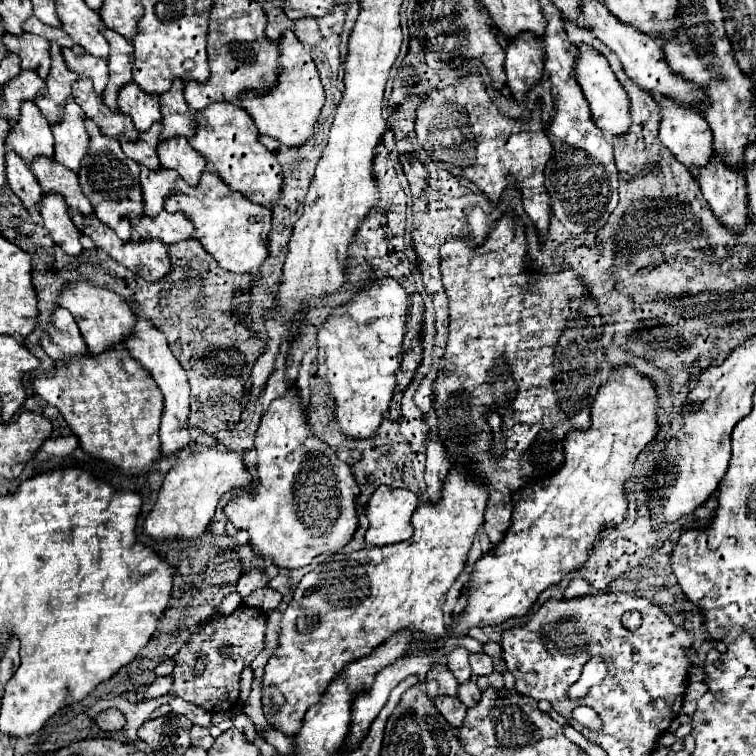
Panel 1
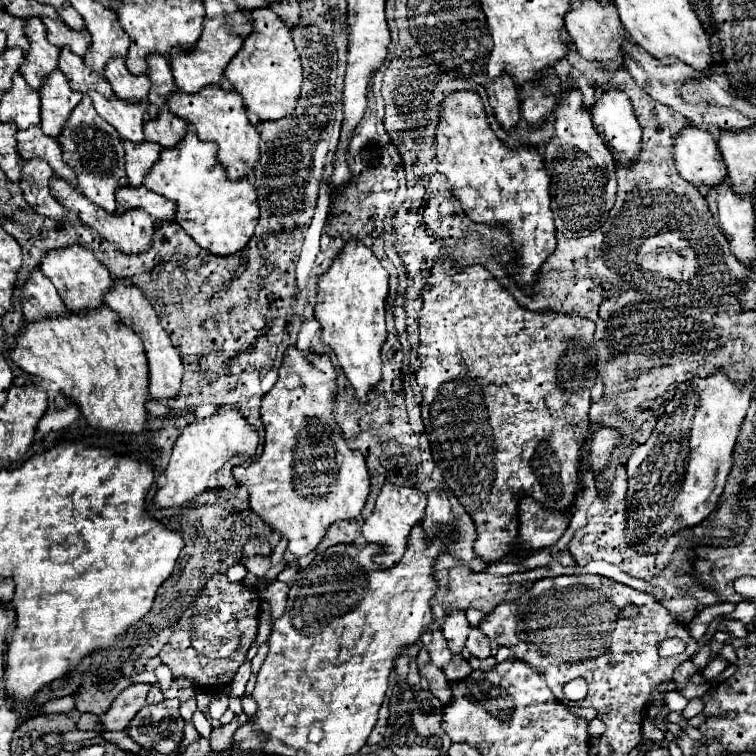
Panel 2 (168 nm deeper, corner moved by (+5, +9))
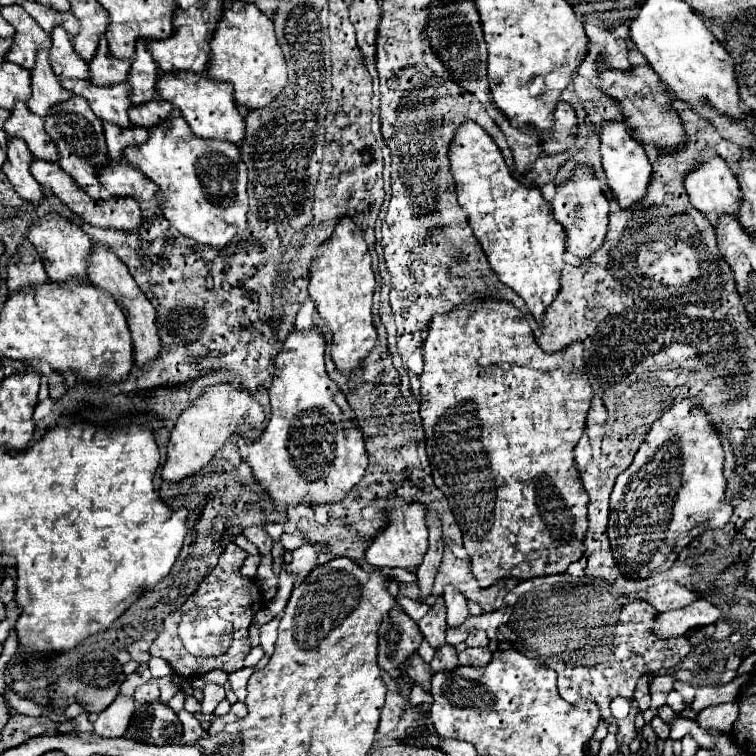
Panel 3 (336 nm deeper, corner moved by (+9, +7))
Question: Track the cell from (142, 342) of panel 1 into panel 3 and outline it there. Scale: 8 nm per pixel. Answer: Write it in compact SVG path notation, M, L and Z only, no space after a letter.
M93 245L93 265L89 265L89 281L93 287L103 289L109 295L113 295L117 305L123 307L125 317L127 317L127 325L129 325L129 331L133 337L135 365L145 367L149 361L155 361L159 357L159 351L161 351L161 339L159 339L155 309L149 303L149 299L141 293L141 289L137 287L133 277L129 275L125 263L121 259L117 259L113 253L109 253L103 245Z

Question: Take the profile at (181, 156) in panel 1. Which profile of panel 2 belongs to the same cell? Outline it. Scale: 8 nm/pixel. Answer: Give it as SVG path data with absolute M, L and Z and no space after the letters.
M165 107L165 111L161 111L161 119L145 121L143 129L147 141L155 141L161 147L175 147L187 133L189 125L183 119L177 119L177 115L169 111L169 107Z

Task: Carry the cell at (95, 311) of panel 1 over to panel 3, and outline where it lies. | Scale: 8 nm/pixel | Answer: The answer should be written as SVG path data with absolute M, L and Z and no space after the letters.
M49 215L33 223L27 239L35 245L51 283L67 283L69 279L81 279L81 281L87 279L87 267L89 267L91 253L93 253L91 241L77 225L69 223L65 215Z

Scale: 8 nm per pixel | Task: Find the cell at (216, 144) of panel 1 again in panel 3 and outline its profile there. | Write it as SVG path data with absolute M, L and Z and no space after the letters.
M161 73L161 77L157 79L157 93L161 95L161 99L169 101L181 111L183 119L189 123L191 131L199 139L221 139L241 147L245 137L245 121L237 113L237 105L233 99L233 85L213 81L205 75L191 77L189 73L189 77L165 77Z

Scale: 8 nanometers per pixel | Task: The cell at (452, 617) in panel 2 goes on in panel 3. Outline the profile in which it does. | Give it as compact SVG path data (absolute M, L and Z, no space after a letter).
M447 587L445 593L443 593L443 599L445 599L445 607L447 607L447 627L449 629L461 627L461 623L469 615L465 597L461 597L461 593L457 593L457 589Z

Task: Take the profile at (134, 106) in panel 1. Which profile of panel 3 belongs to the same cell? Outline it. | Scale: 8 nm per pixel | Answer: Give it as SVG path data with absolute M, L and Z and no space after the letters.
M101 37L101 45L97 47L97 57L93 57L93 61L89 63L93 85L101 85L101 87L121 85L127 81L129 69L131 69L131 61L117 61L109 53L105 37Z

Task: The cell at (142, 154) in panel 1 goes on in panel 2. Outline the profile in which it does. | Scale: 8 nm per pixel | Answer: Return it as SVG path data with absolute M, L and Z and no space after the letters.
M87 91L91 97L97 113L111 123L123 139L129 141L143 141L143 121L145 121L145 111L149 107L147 101L123 101L117 95L103 97L97 91Z

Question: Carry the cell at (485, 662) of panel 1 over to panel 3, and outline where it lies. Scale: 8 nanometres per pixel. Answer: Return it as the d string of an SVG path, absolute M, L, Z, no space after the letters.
M473 629L469 633L469 637L465 639L465 643L467 643L467 647L487 647L489 645L489 637L485 637L485 633Z

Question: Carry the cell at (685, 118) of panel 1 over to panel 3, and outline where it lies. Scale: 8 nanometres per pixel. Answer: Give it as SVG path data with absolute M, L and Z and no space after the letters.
M701 149L701 159L695 169L691 169L685 175L685 191L691 199L691 205L699 209L701 213L707 215L707 219L719 217L721 213L737 215L737 205L739 205L739 183L733 175L733 171L727 167L727 163L713 151L713 149Z

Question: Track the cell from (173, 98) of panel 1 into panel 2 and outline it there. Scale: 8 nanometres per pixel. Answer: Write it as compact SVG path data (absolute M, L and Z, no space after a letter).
M149 55L149 75L151 79L151 91L147 95L149 101L149 111L147 115L153 119L159 109L167 103L167 97L175 89L175 81L171 75L169 61L163 55Z

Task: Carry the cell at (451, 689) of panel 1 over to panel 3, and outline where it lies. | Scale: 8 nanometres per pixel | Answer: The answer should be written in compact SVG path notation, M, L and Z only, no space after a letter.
M441 597L431 605L431 611L417 625L419 625L425 641L429 641L431 647L437 649L445 643L447 625L445 625L445 605L443 605Z

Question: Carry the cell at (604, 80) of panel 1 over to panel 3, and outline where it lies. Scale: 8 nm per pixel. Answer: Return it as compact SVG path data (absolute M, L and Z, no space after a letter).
M625 119L621 121L603 121L599 129L599 139L601 139L601 157L603 157L603 171L607 175L607 185L617 197L621 207L629 207L641 197L645 197L645 189L649 185L651 177L651 163L645 155L643 145L629 133L629 127Z

